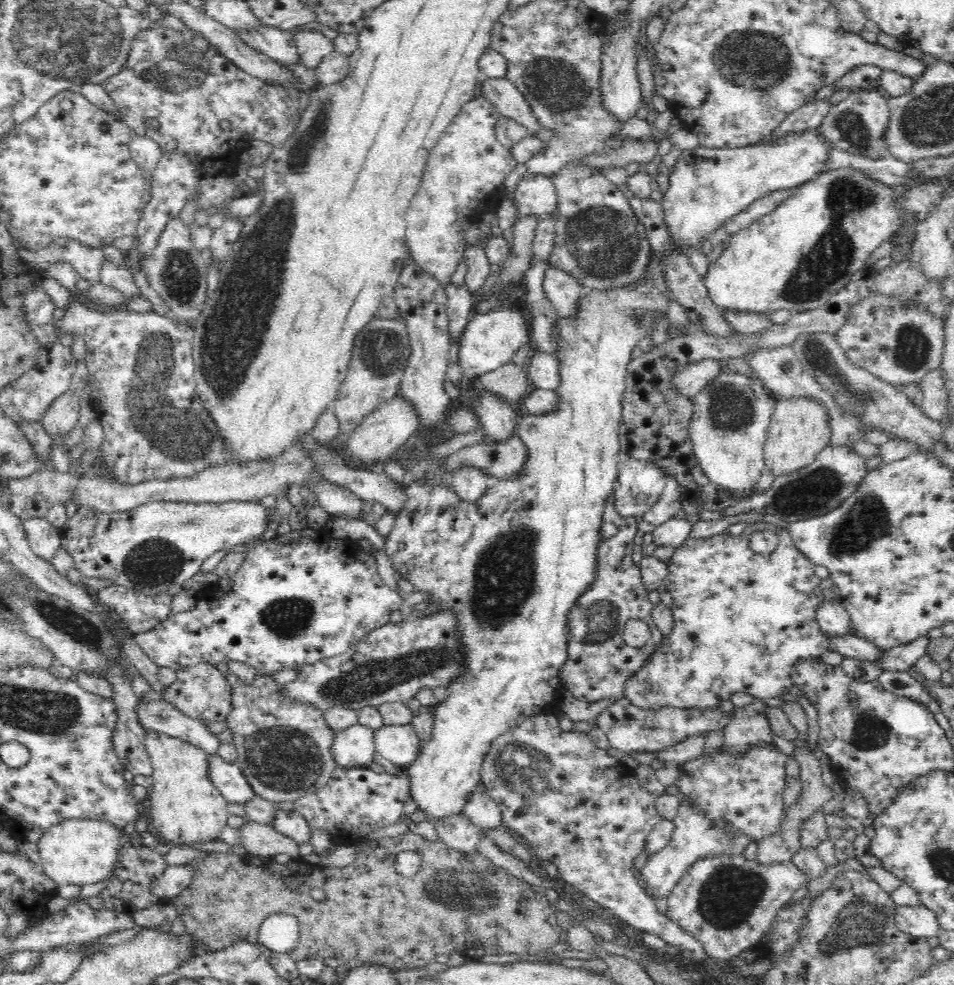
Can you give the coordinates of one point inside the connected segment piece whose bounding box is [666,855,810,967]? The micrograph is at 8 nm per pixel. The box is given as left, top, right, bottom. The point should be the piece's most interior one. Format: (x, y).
(728, 904)

